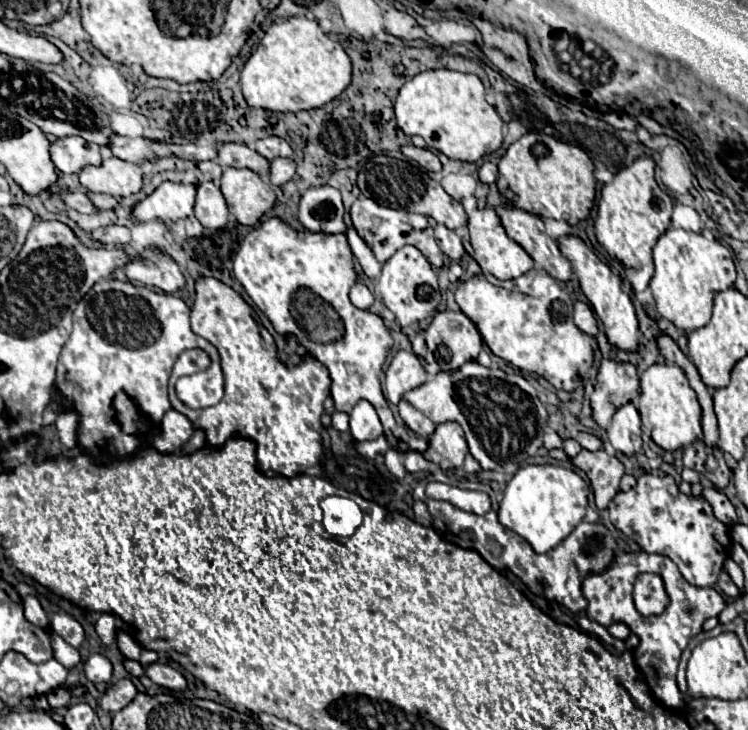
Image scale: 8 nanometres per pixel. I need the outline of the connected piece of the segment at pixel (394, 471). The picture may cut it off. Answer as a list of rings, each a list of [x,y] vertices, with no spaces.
[[[388,450],[388,454],[386,454],[386,468],[388,468],[390,476],[394,476],[396,480],[402,480],[406,476],[402,456],[396,450]]]

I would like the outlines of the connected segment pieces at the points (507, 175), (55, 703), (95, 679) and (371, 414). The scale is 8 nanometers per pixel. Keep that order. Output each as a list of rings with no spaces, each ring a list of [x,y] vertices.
[[[526,134],[516,140],[498,162],[498,188],[514,206],[534,212],[542,218],[564,220],[570,226],[588,218],[594,196],[594,164],[590,156],[572,144],[560,142],[546,134]]]
[[[54,690],[54,692],[46,694],[46,698],[48,698],[50,706],[52,706],[54,710],[58,710],[58,708],[66,708],[66,706],[70,704],[72,694],[70,694],[68,690]]]
[[[90,654],[84,662],[82,662],[82,670],[86,674],[86,678],[92,684],[100,684],[100,682],[110,682],[112,678],[112,664],[108,658],[104,658],[102,654]]]
[[[360,400],[352,408],[352,412],[350,412],[350,434],[358,442],[374,440],[382,434],[380,418],[378,418],[378,414],[370,402]]]

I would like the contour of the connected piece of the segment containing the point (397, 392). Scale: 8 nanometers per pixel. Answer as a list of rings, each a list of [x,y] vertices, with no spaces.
[[[398,350],[386,370],[386,398],[392,404],[398,404],[404,392],[424,384],[426,378],[428,374],[422,368],[418,356],[414,352]]]

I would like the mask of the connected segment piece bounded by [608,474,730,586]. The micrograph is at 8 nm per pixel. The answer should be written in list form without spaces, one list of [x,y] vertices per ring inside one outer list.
[[[642,474],[638,478],[638,484],[630,492],[618,492],[618,496],[608,506],[610,522],[622,530],[626,536],[630,536],[634,542],[642,546],[648,554],[662,554],[668,556],[678,568],[680,574],[694,586],[714,586],[718,580],[718,574],[726,560],[726,550],[730,544],[728,528],[714,518],[710,504],[704,498],[692,498],[678,490],[678,484],[672,476],[654,476],[654,474]]]

